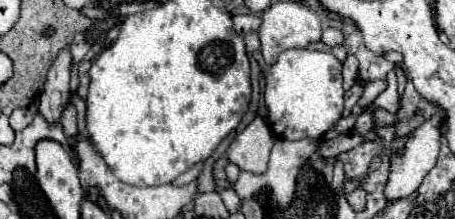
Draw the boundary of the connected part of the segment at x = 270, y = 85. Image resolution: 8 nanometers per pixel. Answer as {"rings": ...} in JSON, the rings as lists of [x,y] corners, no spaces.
{"rings":[[[285,50],[265,74],[264,100],[271,130],[277,138],[301,140],[325,136],[343,112],[343,64],[331,52]]]}

